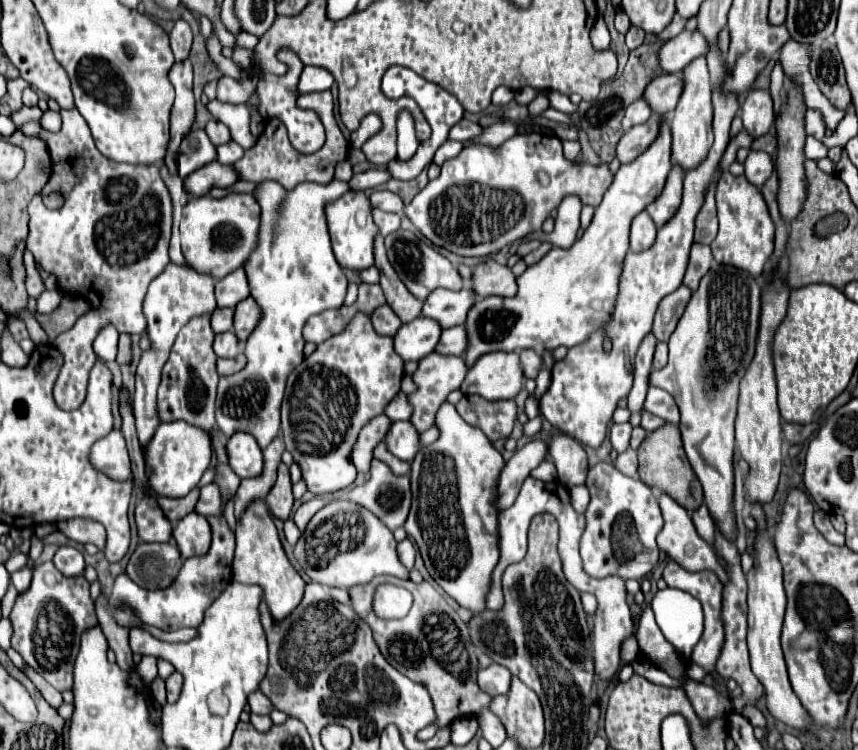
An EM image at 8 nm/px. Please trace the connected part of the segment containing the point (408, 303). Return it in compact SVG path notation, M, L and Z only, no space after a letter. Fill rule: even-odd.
M377 235L377 239L373 241L375 249L375 267L381 273L381 287L387 299L387 305L397 313L397 317L401 319L401 323L409 323L413 319L417 319L421 315L421 307L423 301L417 301L417 297L413 297L405 285L399 281L395 269L389 265L389 259L385 255L385 245L383 245L383 237Z

